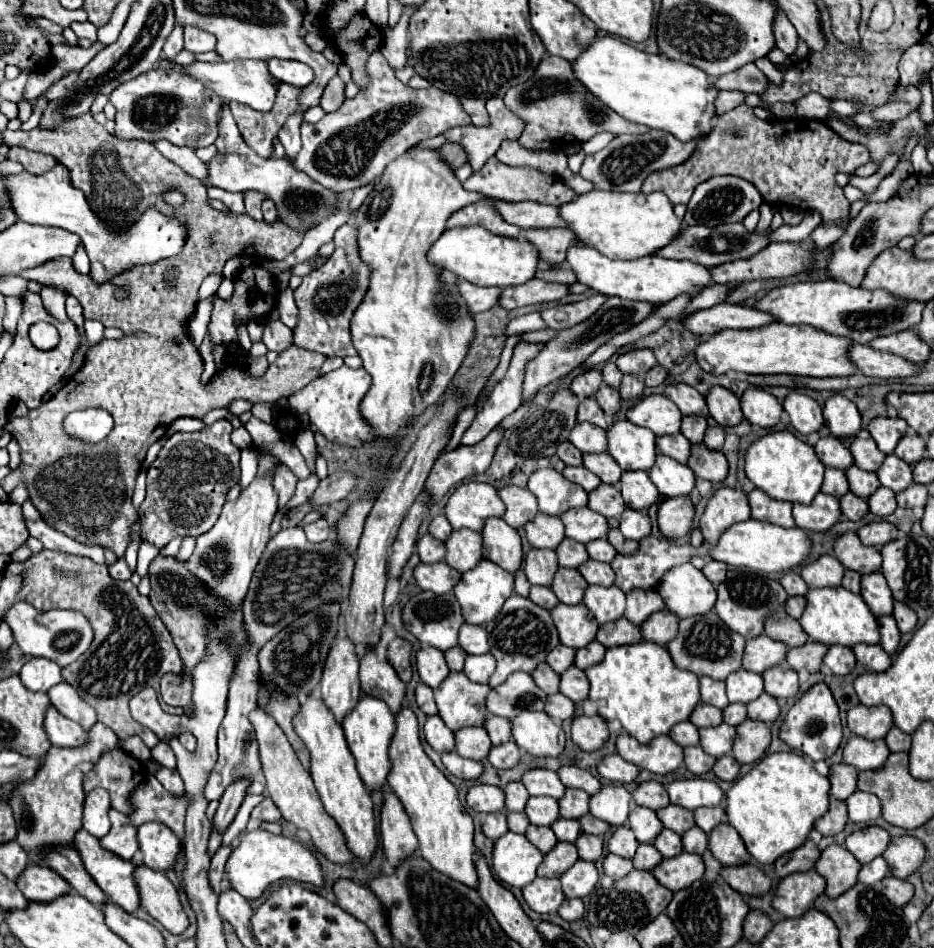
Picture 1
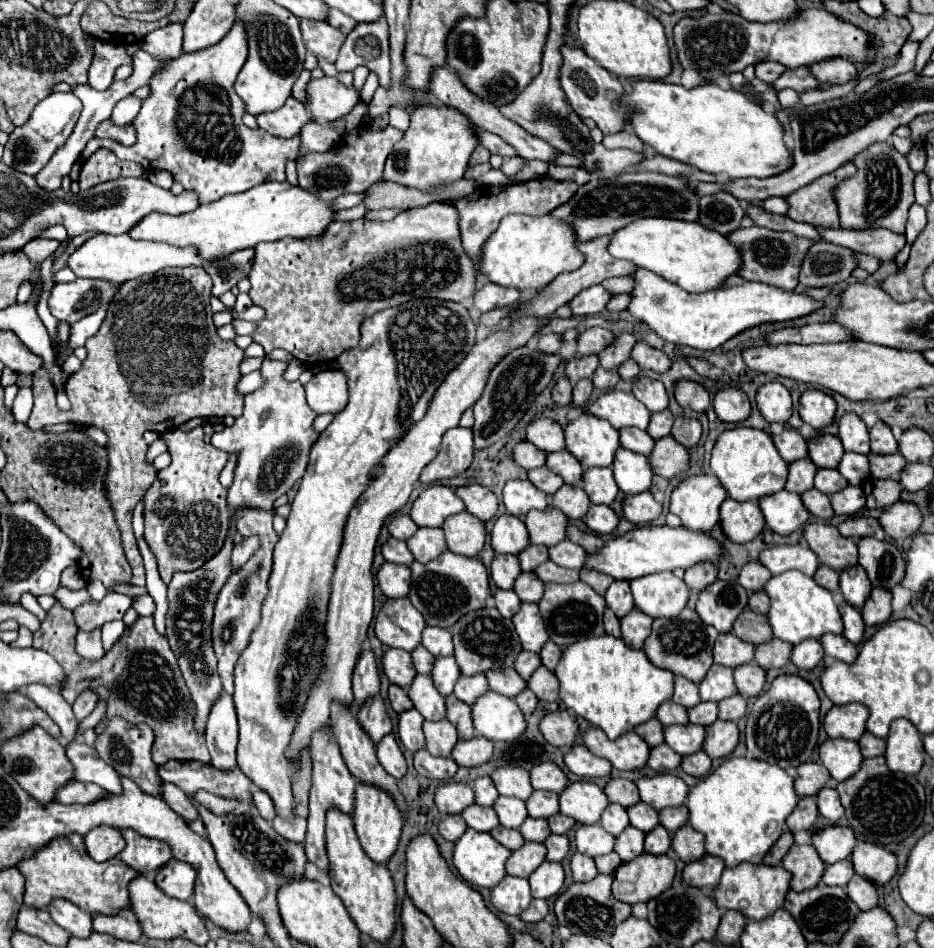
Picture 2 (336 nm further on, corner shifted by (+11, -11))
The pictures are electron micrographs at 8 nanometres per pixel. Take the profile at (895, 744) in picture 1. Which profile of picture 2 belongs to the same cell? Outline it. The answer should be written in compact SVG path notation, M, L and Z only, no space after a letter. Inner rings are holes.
M866 732L860 740L860 750L862 750L862 756L864 758L874 758L874 756L882 756L884 750L886 750L886 740L884 738L876 738L874 734Z

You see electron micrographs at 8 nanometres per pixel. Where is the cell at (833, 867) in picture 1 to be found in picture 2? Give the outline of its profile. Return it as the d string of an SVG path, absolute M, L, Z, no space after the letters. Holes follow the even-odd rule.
M794 844L788 856L782 860L782 866L792 874L792 890L796 892L816 888L826 870L826 864L816 854L816 848L812 844Z

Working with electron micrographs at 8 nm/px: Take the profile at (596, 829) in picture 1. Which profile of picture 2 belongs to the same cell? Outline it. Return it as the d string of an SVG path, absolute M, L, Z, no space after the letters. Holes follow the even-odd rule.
M564 814L550 816L550 818L548 818L548 822L550 822L550 830L552 830L554 834L566 834L566 832L576 824L576 820L574 820L574 818L564 816Z

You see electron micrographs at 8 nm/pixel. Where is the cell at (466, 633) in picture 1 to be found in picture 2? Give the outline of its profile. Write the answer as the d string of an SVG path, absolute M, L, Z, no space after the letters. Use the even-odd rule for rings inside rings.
M428 626L422 632L422 636L424 636L424 648L430 650L434 656L438 656L438 658L440 656L452 656L454 646L452 646L452 636L448 630Z

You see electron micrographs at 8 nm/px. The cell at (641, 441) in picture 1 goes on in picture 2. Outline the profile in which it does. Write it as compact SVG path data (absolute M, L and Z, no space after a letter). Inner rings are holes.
M588 412L568 422L564 434L566 450L572 452L584 468L612 466L616 450L620 448L618 430Z

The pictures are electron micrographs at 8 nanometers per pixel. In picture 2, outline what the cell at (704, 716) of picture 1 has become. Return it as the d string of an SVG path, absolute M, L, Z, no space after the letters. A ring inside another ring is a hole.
M664 702L658 710L656 710L656 718L664 724L688 724L688 710L676 702Z

